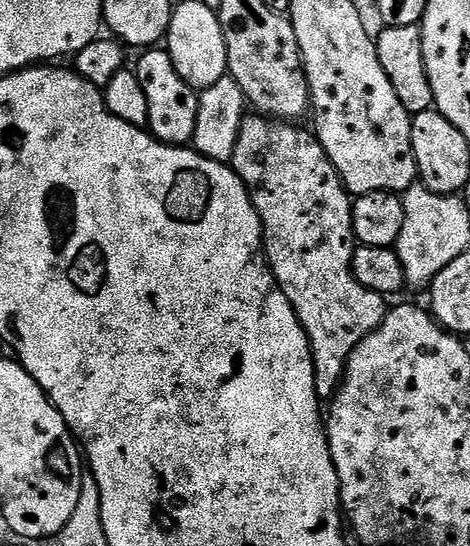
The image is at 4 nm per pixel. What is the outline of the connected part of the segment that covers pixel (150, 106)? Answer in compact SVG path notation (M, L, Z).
M153 46L142 51L135 63L135 71L139 82L143 85L143 94L147 94L148 131L156 136L162 144L189 146L195 134L195 118L199 118L199 92L175 70L175 62L171 62L171 54L161 46Z

